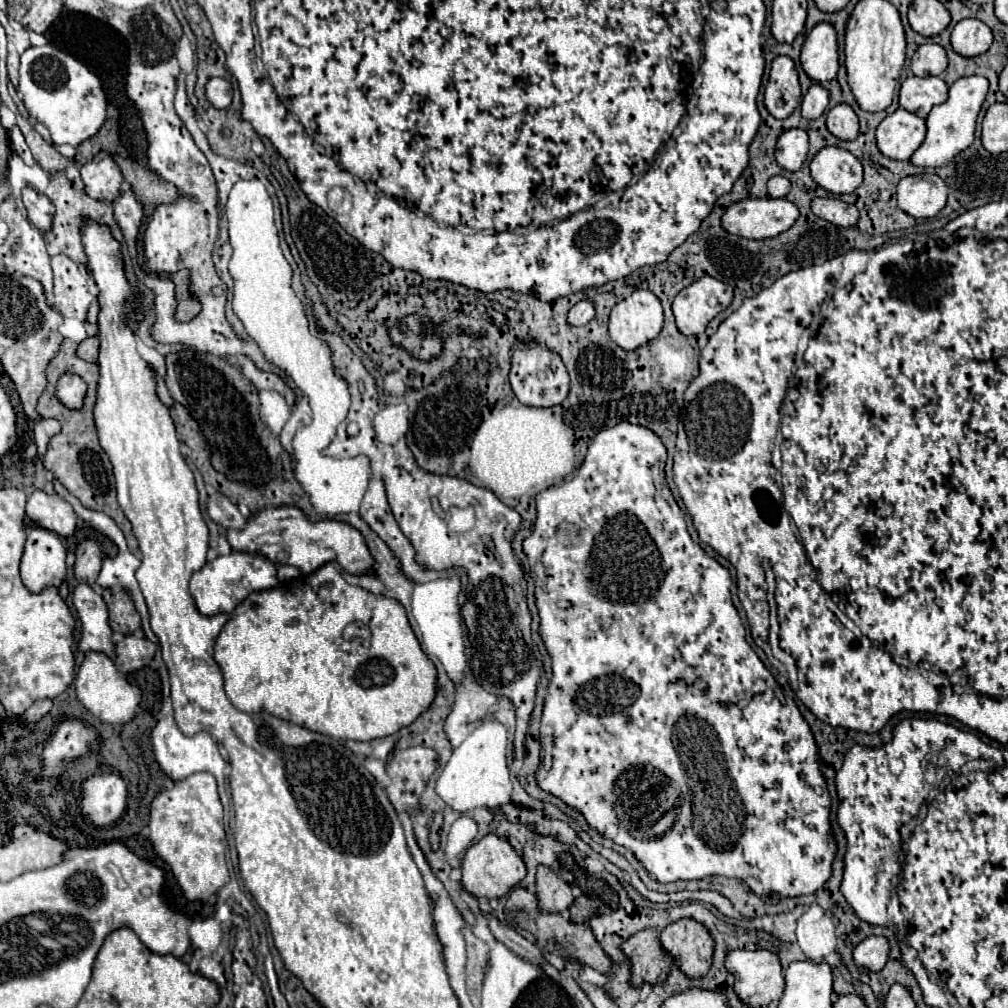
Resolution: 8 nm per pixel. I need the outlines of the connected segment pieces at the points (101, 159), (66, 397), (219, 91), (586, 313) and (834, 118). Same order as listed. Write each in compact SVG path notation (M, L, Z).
M99 152L89 164L81 168L81 178L85 182L85 192L95 200L113 202L121 194L125 182L117 162L109 152Z
M63 374L57 382L57 396L69 408L81 406L85 390L87 390L87 384L77 374Z
M211 78L207 84L207 98L215 108L227 108L233 100L231 82L225 78Z
M581 300L569 310L571 326L585 326L595 318L595 304L591 300Z
M837 104L827 112L827 128L841 140L853 140L859 134L859 118L849 104Z

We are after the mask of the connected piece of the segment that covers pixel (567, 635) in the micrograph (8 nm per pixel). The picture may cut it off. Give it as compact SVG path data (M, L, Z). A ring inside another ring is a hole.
M619 422L617 426L613 428L605 428L601 432L597 432L597 436L591 440L589 448L587 448L587 454L585 454L585 460L583 464L579 466L579 470L575 472L573 478L565 480L563 484L559 486L551 486L549 490L543 490L541 494L537 494L537 520L535 520L535 528L533 528L533 534L529 538L523 540L523 550L529 558L529 564L531 564L531 574L533 574L533 580L535 580L535 598L537 598L537 608L539 608L539 616L541 616L541 636L543 636L543 642L551 654L551 662L553 662L553 680L549 684L549 694L545 698L545 708L543 708L543 720L541 720L541 744L543 744L543 754L541 754L541 766L537 770L537 784L545 790L545 792L551 792L553 796L559 796L565 804L577 808L579 812L583 812L585 820L597 828L603 836L611 838L615 844L623 844L625 848L629 848L637 860L643 862L643 866L655 874L655 878L663 884L667 882L675 882L675 880L699 880L699 878L705 878L705 876L727 876L727 878L737 878L737 880L743 880L749 890L753 890L755 894L759 896L765 896L765 894L779 894L779 896L799 896L799 894L813 894L815 890L819 890L829 878L831 878L831 862L837 854L837 840L833 838L833 832L831 832L831 798L829 798L829 792L827 790L826 781L821 772L821 764L819 764L819 750L817 750L817 744L815 744L815 738L813 738L813 732L809 728L809 724L805 722L805 718L801 716L799 708L791 702L791 704L785 704L781 702L773 690L765 690L761 694L753 694L749 698L749 702L745 706L741 706L741 700L749 694L751 686L755 684L755 680L763 678L767 680L767 686L769 682L775 682L773 674L765 668L765 664L761 662L761 658L755 654L755 650L747 644L745 640L745 626L731 602L731 592L729 592L729 586L731 586L731 576L729 576L729 570L723 568L715 558L711 558L699 544L693 542L691 534L687 532L687 522L685 522L685 514L679 510L675 498L671 496L669 488L667 488L667 482L665 482L665 472L663 472L663 466L665 466L665 460L667 460L667 448L663 446L663 442L659 440L659 436L645 428L645 426L639 426L639 424L631 424L631 422ZM819 786L825 792L823 794L817 794L813 787ZM643 788L675 788L673 796L675 796L675 802L681 798L681 794L685 794L685 800L683 806L681 806L681 812L677 814L673 826L663 834L663 836L657 836L657 838L635 838L633 836L633 830L629 826L623 826L621 820L625 814L643 814Z

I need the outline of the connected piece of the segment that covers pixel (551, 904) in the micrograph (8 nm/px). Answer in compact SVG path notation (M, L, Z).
M537 866L537 900L545 912L565 912L573 904L573 888L551 866Z

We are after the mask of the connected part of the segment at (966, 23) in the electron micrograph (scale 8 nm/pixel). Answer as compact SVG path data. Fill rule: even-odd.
M977 18L961 20L959 24L955 24L953 34L951 34L953 50L957 50L957 54L967 56L967 58L987 52L991 42L993 42L991 28Z

